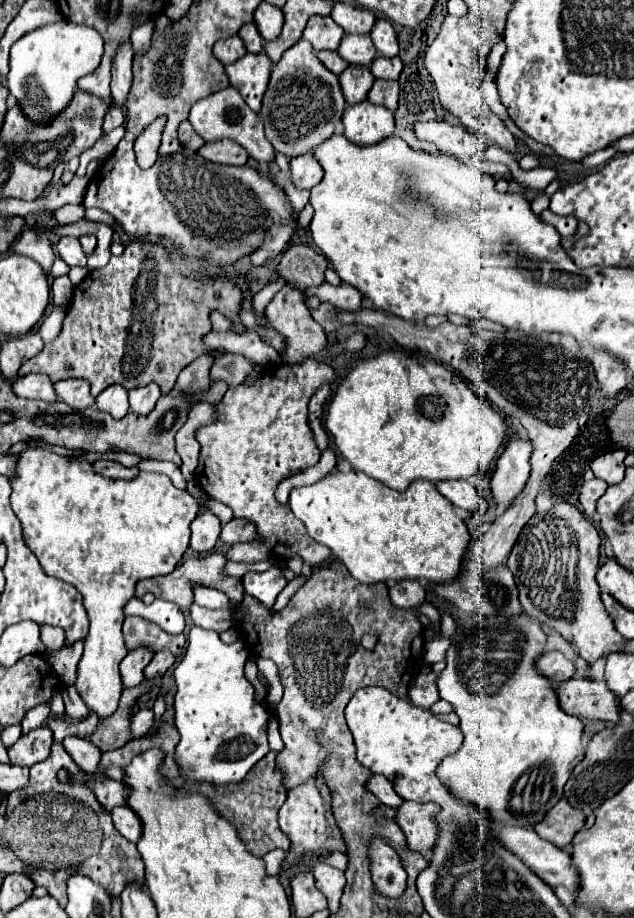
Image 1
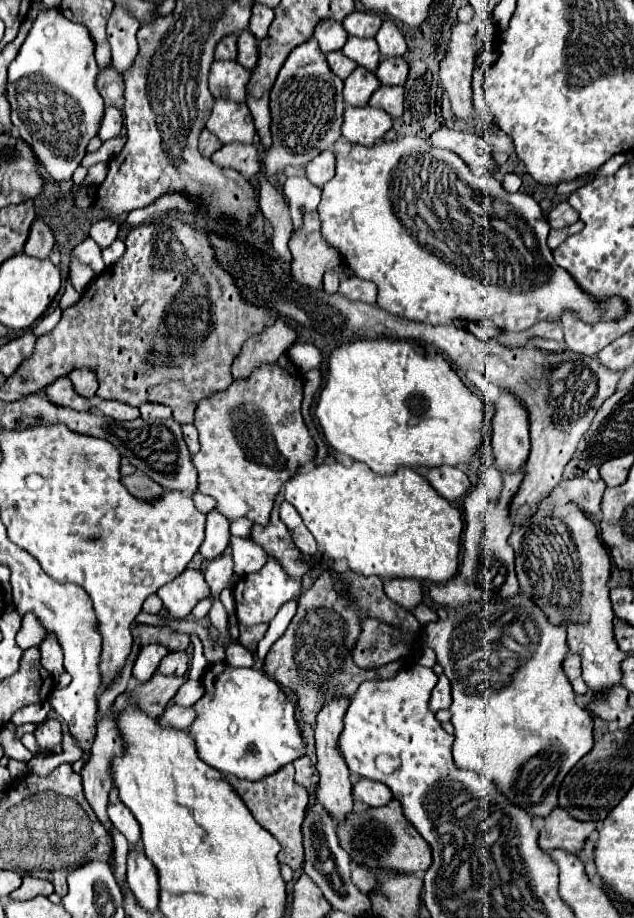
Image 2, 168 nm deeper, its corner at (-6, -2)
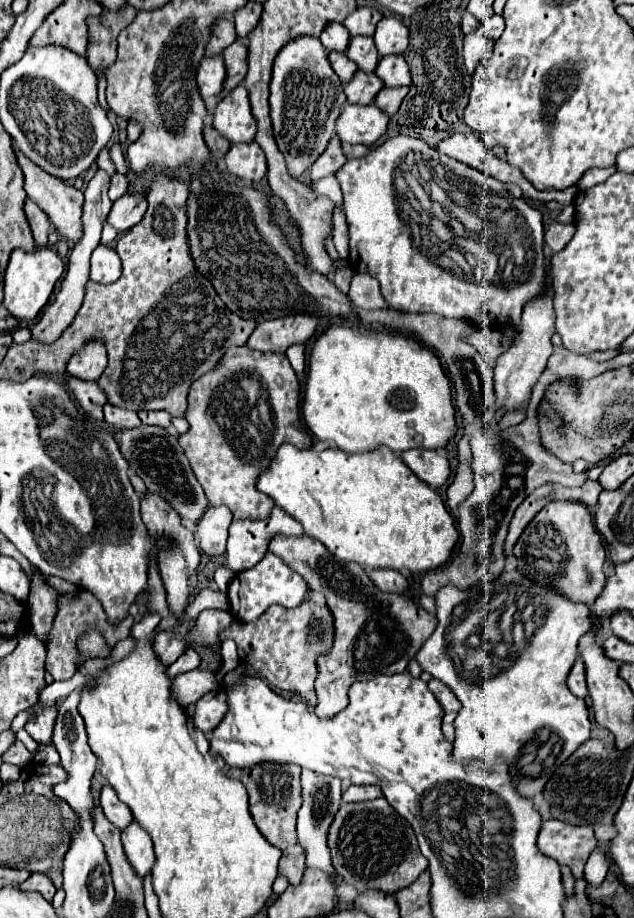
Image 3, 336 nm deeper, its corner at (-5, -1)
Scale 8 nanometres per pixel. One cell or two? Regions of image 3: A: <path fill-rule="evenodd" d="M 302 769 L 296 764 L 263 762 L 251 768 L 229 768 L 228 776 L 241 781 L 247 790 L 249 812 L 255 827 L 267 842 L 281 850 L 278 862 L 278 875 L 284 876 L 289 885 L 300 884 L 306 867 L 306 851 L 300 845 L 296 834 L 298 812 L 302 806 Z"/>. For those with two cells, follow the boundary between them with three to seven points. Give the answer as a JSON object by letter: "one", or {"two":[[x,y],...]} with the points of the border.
{"A":"one"}

